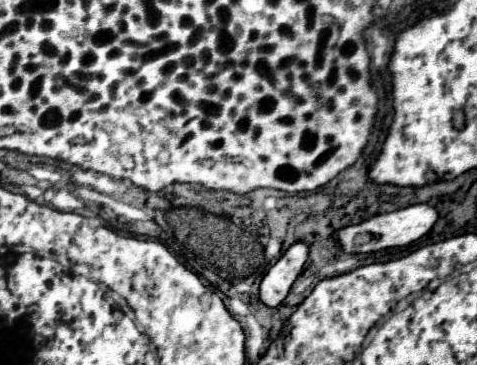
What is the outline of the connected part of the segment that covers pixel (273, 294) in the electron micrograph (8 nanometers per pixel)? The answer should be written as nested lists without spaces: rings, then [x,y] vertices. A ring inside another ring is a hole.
[[[303,242],[293,244],[283,254],[283,258],[275,266],[271,266],[269,272],[263,276],[259,286],[259,300],[269,308],[277,308],[289,294],[295,278],[301,274],[305,260],[307,260],[307,244]]]

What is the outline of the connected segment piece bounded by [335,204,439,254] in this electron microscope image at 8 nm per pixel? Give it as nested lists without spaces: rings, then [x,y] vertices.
[[[413,204],[389,214],[377,214],[369,220],[363,220],[361,224],[355,226],[347,226],[343,230],[339,230],[335,236],[341,244],[341,248],[349,254],[355,252],[377,252],[377,250],[385,250],[385,248],[393,248],[393,246],[409,246],[411,242],[419,240],[421,236],[425,236],[433,224],[437,222],[439,214],[433,206],[429,204]]]

